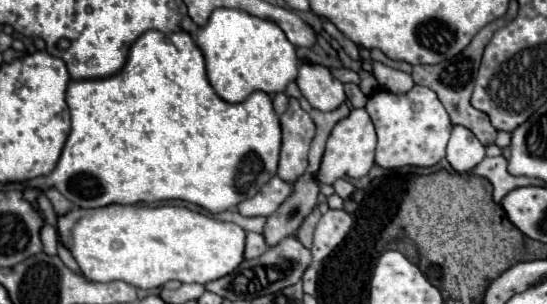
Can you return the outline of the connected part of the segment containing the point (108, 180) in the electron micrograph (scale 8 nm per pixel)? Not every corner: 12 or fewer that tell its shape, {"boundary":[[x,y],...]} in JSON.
{"boundary":[[189,33],[71,81],[47,177],[75,207],[209,213],[277,171],[271,97],[223,101]]}

